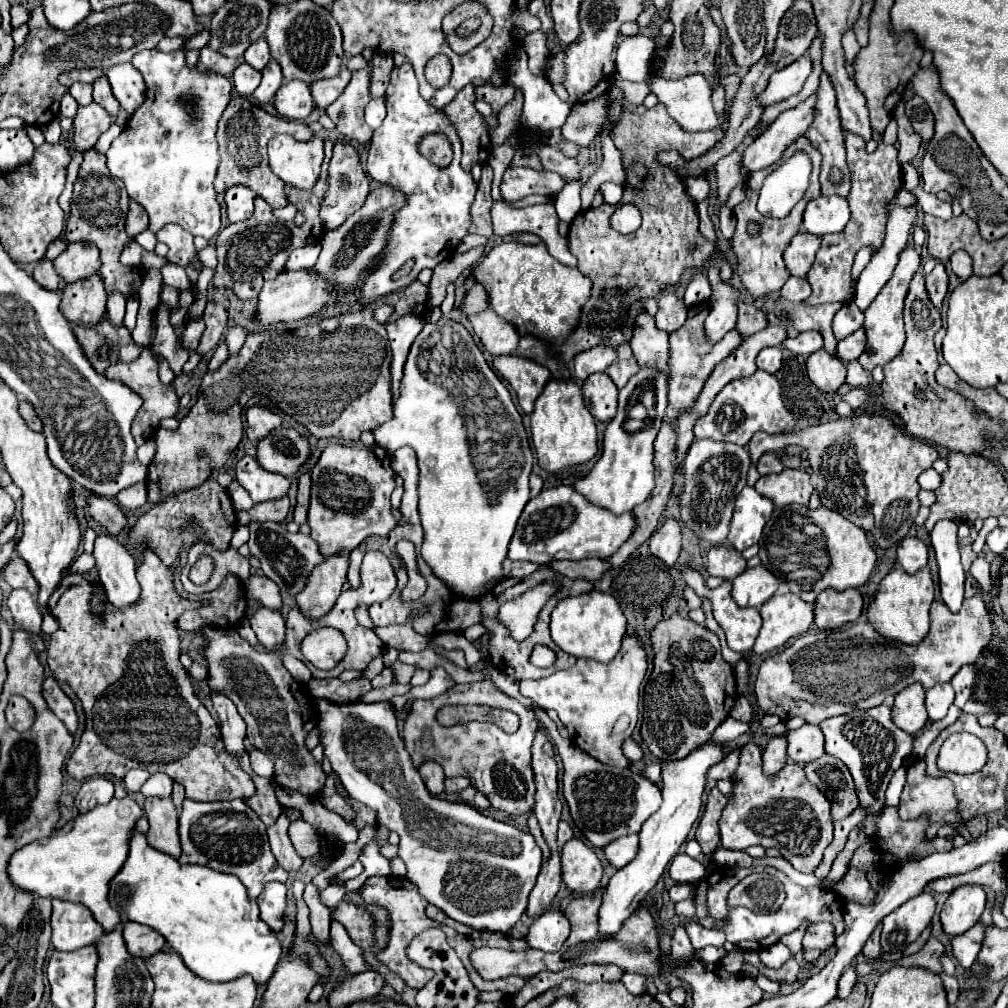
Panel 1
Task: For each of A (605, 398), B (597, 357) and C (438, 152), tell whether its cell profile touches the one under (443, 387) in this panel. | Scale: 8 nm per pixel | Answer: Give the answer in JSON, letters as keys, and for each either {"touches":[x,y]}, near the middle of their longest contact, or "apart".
{"A":"apart","B":"apart","C":"apart"}

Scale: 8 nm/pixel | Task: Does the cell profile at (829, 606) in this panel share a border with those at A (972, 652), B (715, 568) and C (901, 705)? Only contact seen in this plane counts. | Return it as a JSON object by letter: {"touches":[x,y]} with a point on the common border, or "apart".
{"A":{"touches":[846,623]},"B":"apart","C":"apart"}

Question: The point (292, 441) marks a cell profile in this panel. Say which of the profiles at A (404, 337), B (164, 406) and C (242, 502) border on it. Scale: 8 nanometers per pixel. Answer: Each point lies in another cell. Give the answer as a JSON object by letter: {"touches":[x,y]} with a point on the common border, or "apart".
{"A":"apart","B":"apart","C":"apart"}

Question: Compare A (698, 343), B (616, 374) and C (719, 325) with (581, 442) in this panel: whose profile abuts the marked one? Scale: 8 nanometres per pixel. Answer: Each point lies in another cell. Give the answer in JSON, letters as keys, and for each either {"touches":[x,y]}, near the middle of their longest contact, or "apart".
{"A":"apart","B":"apart","C":"apart"}

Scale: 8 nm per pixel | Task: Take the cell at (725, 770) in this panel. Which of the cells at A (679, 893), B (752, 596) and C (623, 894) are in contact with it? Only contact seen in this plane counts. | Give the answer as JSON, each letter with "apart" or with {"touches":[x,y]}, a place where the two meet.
{"A":"apart","B":"apart","C":{"touches":[712,765]}}

